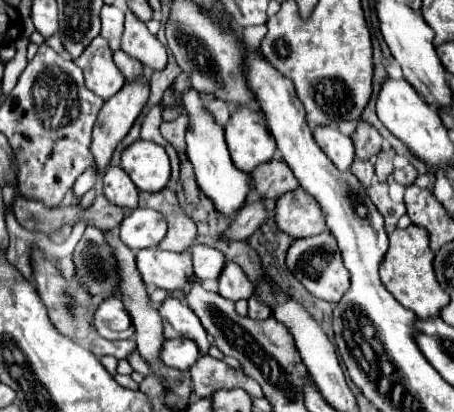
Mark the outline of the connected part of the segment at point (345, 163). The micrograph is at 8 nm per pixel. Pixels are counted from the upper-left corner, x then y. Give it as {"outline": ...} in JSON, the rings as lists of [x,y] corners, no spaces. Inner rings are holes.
{"outline":[[[315,128],[313,130],[315,142],[319,148],[327,154],[327,158],[341,170],[349,170],[355,160],[355,148],[353,140],[345,134],[341,134],[337,128]]]}

